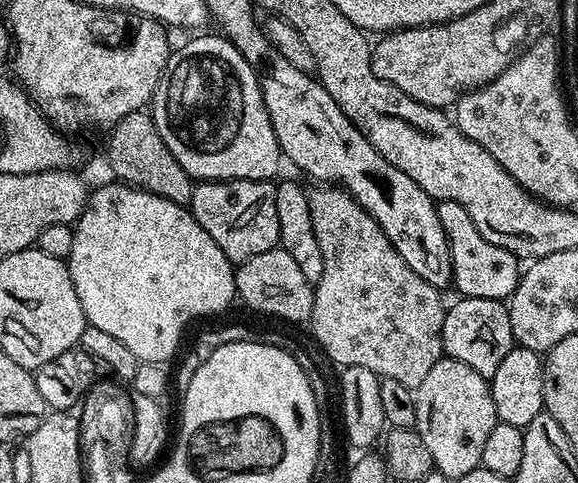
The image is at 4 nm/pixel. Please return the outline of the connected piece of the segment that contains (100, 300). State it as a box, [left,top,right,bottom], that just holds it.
[68,185,235,363]

